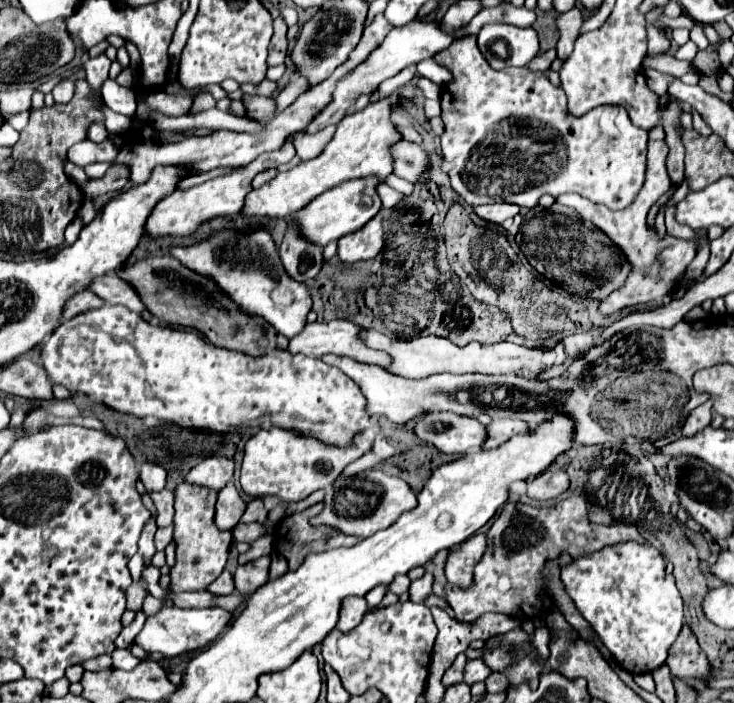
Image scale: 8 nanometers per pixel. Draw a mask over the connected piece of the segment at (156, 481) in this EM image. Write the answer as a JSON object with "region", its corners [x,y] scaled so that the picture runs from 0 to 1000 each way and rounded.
{"region":[[[198,659],[192,664],[192,676],[189,681],[195,684],[198,696],[206,701],[206,698],[219,698],[228,687],[228,670],[219,664],[219,661],[211,661],[211,659]]]}

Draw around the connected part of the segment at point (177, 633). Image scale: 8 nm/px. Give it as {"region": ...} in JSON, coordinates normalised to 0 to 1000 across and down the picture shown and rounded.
{"region":[[[222,863],[214,875],[200,878],[198,892],[184,906],[184,915],[192,917],[198,926],[208,929],[217,926],[225,935],[249,932],[257,926],[268,926],[290,915],[301,898],[307,895],[307,886],[315,883],[315,872],[301,863],[285,863],[285,866],[244,866],[244,863]]]}

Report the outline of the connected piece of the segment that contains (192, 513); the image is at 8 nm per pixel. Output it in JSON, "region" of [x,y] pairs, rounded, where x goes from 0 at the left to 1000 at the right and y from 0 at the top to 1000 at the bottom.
{"region":[[[247,687],[238,696],[238,755],[236,767],[241,772],[241,795],[233,809],[230,844],[249,841],[279,841],[304,812],[312,781],[315,781],[315,755],[298,755],[293,750],[293,713],[296,701],[287,696],[274,696],[268,690]]]}

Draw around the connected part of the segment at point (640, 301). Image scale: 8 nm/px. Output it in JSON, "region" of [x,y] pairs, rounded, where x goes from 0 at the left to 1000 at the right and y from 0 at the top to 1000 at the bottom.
{"region":[[[884,201],[884,246],[881,246],[881,255],[879,255],[873,275],[868,277],[868,286],[862,292],[857,292],[857,297],[832,300],[830,294],[808,289],[808,286],[792,280],[786,275],[770,275],[770,277],[759,280],[759,289],[781,294],[797,314],[805,314],[808,320],[813,320],[849,357],[851,368],[860,374],[860,385],[851,397],[851,405],[843,408],[841,414],[835,414],[827,425],[822,425],[816,431],[819,448],[835,448],[851,437],[901,431],[901,425],[906,420],[914,420],[920,414],[925,394],[936,385],[936,377],[947,368],[950,354],[952,354],[952,343],[966,340],[960,326],[950,329],[947,331],[950,340],[941,340],[941,343],[914,337],[911,331],[906,331],[906,337],[898,337],[895,326],[881,317],[884,297],[914,269],[909,235],[906,235],[909,220],[911,220],[911,209],[906,201]]]}

